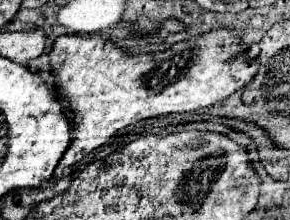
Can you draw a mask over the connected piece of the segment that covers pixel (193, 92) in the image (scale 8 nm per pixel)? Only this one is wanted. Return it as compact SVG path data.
M219 27L203 35L187 37L161 55L147 57L123 51L113 43L111 35L59 37L49 53L49 61L57 77L57 89L61 93L65 89L61 103L71 111L75 139L57 165L53 179L61 179L63 169L81 161L131 123L211 107L249 85L251 77L259 71L259 61L247 57L247 49L241 47L241 37L243 33L237 29Z

